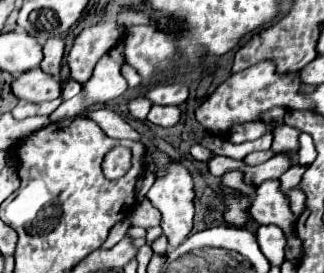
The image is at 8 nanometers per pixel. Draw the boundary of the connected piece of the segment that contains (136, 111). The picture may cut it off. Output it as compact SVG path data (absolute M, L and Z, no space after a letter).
M141 96L129 102L129 112L131 112L131 116L137 118L137 120L145 120L147 114L149 114L149 108L151 108L151 102L147 102L147 100L141 98Z

